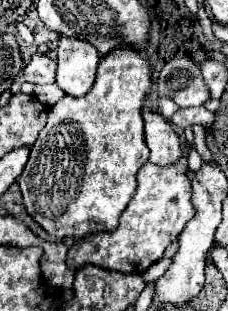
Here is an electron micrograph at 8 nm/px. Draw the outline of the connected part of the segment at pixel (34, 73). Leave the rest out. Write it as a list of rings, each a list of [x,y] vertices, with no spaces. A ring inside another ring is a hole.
[[[35,54],[23,70],[23,80],[31,84],[53,84],[55,82],[57,62],[45,54]]]

